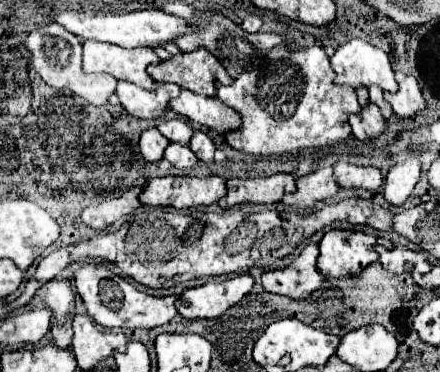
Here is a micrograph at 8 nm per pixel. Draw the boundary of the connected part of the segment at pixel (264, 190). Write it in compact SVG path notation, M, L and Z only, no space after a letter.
M290 172L258 178L230 178L226 182L228 194L220 200L222 208L230 208L242 202L280 202L284 194L294 192L296 180Z

